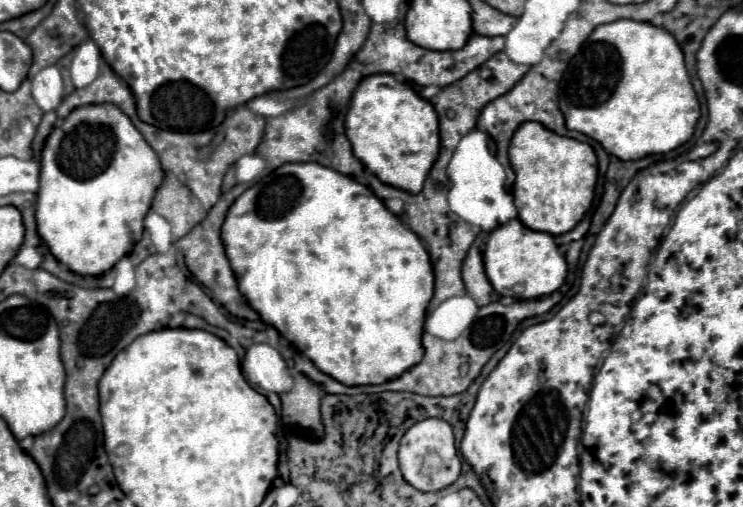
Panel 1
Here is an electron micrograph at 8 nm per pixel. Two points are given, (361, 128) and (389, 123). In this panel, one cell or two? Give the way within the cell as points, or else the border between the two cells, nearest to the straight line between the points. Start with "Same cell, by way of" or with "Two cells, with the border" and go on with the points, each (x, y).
Same cell, by way of (377, 134)

